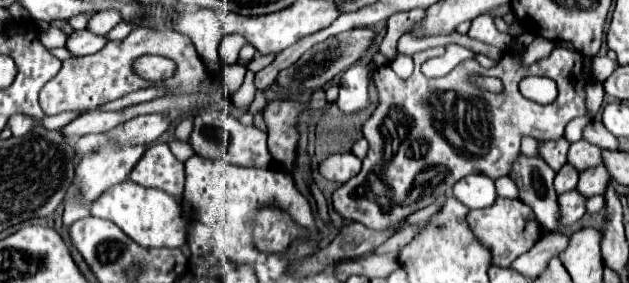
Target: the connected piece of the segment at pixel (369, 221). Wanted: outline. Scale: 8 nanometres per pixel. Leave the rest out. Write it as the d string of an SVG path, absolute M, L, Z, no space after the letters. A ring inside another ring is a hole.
M556 46L550 56L528 67L522 66L520 52L506 51L492 70L484 70L476 60L466 60L444 78L426 78L420 66L442 52L444 48L416 52L412 56L416 64L414 74L406 80L396 76L390 66L374 70L380 102L362 128L370 150L362 160L360 174L332 194L332 204L340 216L372 230L396 230L404 218L434 202L468 174L486 172L494 180L508 176L512 162L520 156L522 136L534 136L542 142L556 140L562 138L564 126L570 120L588 114L584 92L588 74L584 72L584 56L578 50ZM474 72L494 74L504 82L504 92L482 94L474 86L468 86L466 76ZM540 74L546 74L558 84L558 98L548 106L530 102L518 88L522 78ZM580 74L582 92L576 92L576 78Z

